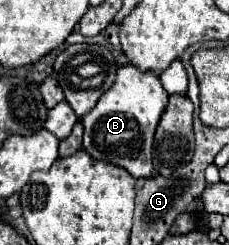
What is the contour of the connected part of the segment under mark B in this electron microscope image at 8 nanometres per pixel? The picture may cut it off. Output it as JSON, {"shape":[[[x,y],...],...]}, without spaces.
{"shape":[[[123,65],[117,69],[117,81],[103,93],[97,105],[81,121],[85,125],[83,149],[99,161],[109,161],[123,167],[131,177],[151,177],[151,147],[153,135],[165,111],[169,93],[163,89],[159,75],[151,71],[139,71],[135,65]]]}

